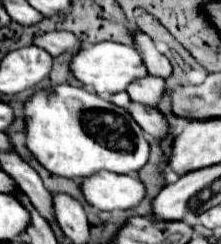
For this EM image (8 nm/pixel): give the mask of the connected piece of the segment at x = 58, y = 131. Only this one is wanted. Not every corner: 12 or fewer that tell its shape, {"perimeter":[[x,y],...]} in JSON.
{"perimeter":[[61,84],[23,104],[51,174],[139,172],[149,142],[125,108]]}

